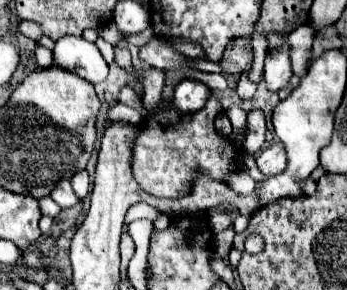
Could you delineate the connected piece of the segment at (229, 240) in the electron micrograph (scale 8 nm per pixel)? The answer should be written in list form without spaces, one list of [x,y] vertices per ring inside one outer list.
[[[231,227],[225,229],[225,231],[221,231],[221,233],[217,233],[217,235],[215,235],[213,249],[215,249],[221,257],[225,257],[225,255],[231,251],[231,247],[233,247],[233,237],[235,237],[235,231],[233,231]]]

